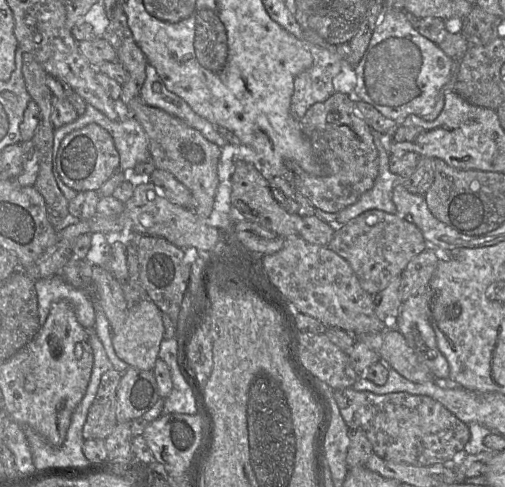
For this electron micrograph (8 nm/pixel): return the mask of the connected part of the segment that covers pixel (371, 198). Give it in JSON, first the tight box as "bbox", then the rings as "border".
{"bbox":[315,130,402,227],"border":[[[373,130],[372,134],[379,157],[378,175],[373,187],[362,194],[356,203],[337,214],[316,209],[315,215],[322,221],[338,227],[368,210],[381,210],[389,214],[396,214],[396,206],[392,201],[392,194],[394,187],[398,183],[402,183],[402,179],[389,170],[390,154],[381,144],[380,136],[382,134]]]}

